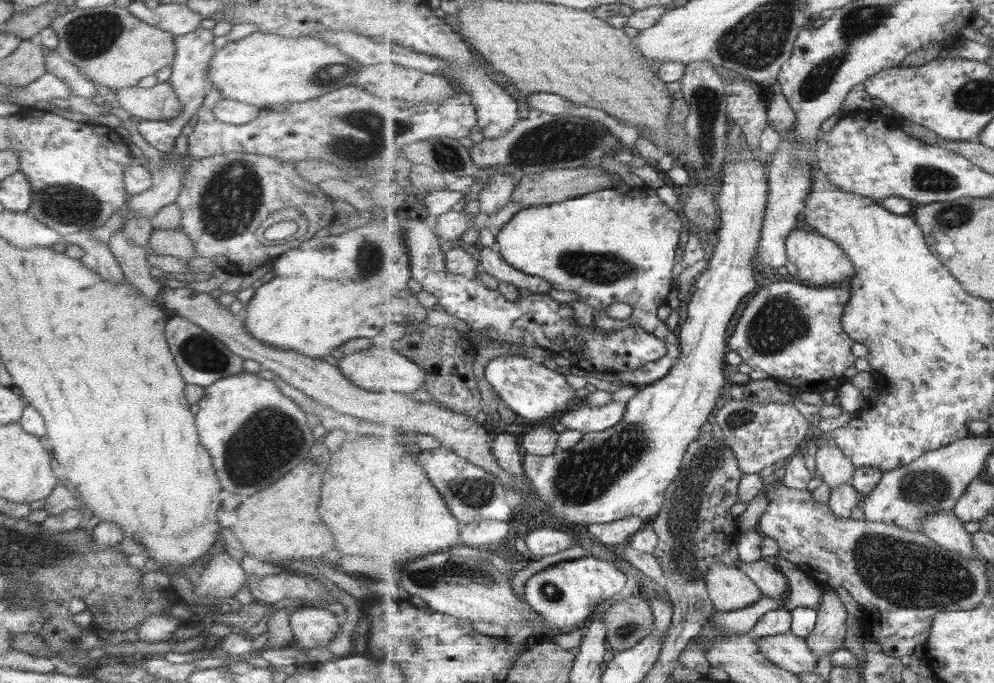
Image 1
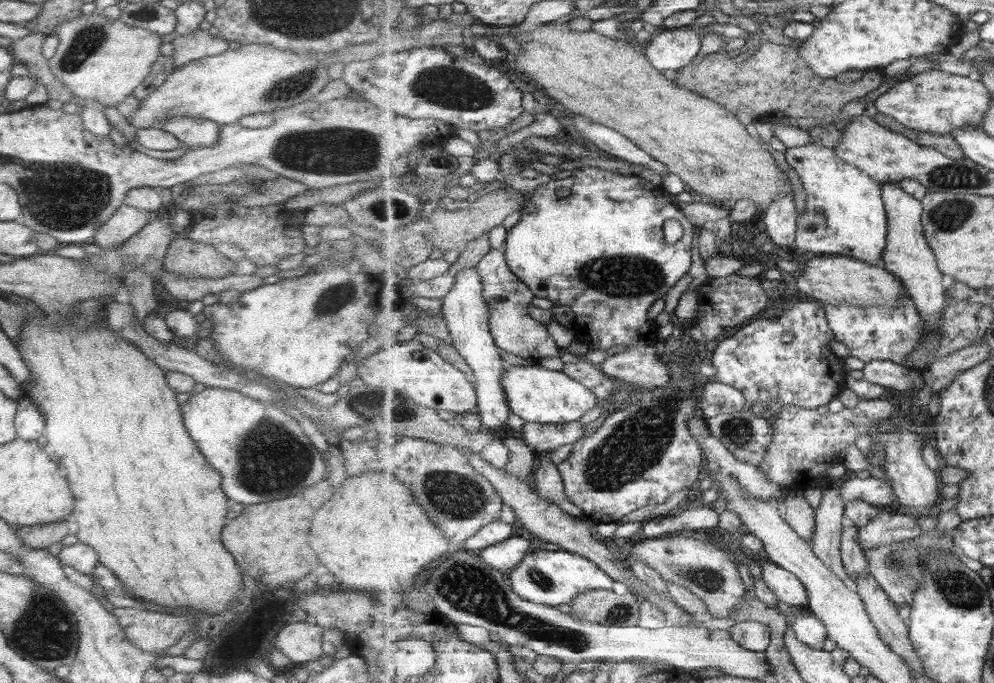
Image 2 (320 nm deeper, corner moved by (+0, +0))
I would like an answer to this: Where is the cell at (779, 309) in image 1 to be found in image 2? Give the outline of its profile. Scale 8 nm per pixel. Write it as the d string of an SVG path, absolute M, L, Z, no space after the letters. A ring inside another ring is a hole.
M800 295L798 301L778 317L757 318L744 325L731 337L724 338L716 345L714 352L713 364L716 368L714 380L738 388L743 392L749 404L765 406L774 417L778 416L788 404L806 409L816 409L829 404L833 398L839 396L840 391L847 388L848 373L843 365L844 358L837 356L829 347L829 342L836 336L827 320L825 305L825 302ZM785 333L795 335L793 342L783 340Z

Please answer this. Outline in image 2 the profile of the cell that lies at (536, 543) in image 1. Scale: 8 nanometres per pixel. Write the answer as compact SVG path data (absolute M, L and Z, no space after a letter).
M517 535L503 544L483 550L479 555L480 559L491 568L495 567L499 571L509 573L533 550L533 544L529 540Z

